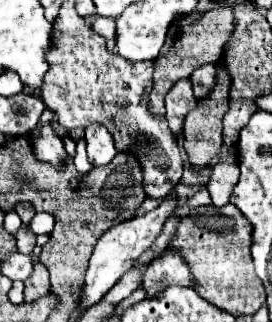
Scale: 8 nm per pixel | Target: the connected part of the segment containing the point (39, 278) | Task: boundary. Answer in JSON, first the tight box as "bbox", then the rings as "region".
{"bbox":[24,258,50,302],"region":[[[34,258],[34,272],[30,276],[30,280],[24,282],[26,290],[24,290],[24,302],[34,302],[42,296],[46,296],[50,292],[50,280],[48,280],[48,272],[46,266]]]}

